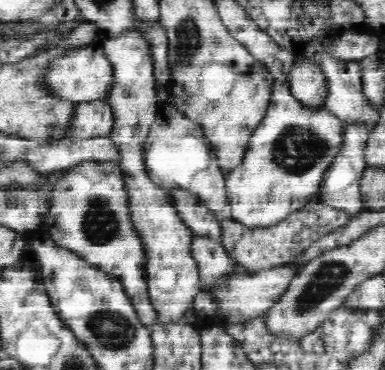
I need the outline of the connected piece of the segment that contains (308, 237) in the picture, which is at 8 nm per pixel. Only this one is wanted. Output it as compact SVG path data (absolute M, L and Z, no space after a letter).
M314 201L289 213L282 221L278 221L274 225L250 227L234 219L227 210L223 212L220 219L223 227L221 243L229 250L229 253L233 254L233 258L237 259L240 265L253 273L301 257L313 243L320 241L333 231L344 228L346 224L353 221L354 216L356 214L348 213L340 207Z

